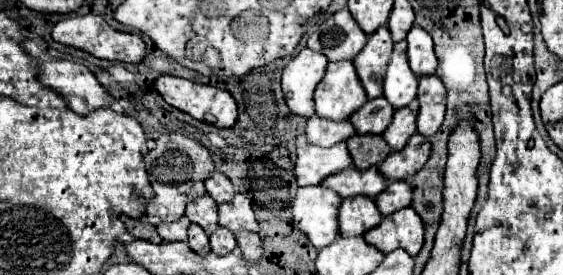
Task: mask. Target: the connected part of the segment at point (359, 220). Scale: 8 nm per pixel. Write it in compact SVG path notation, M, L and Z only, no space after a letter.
M354 196L344 198L340 206L340 236L362 236L372 226L378 226L382 222L382 214L376 206L376 202L368 196Z

